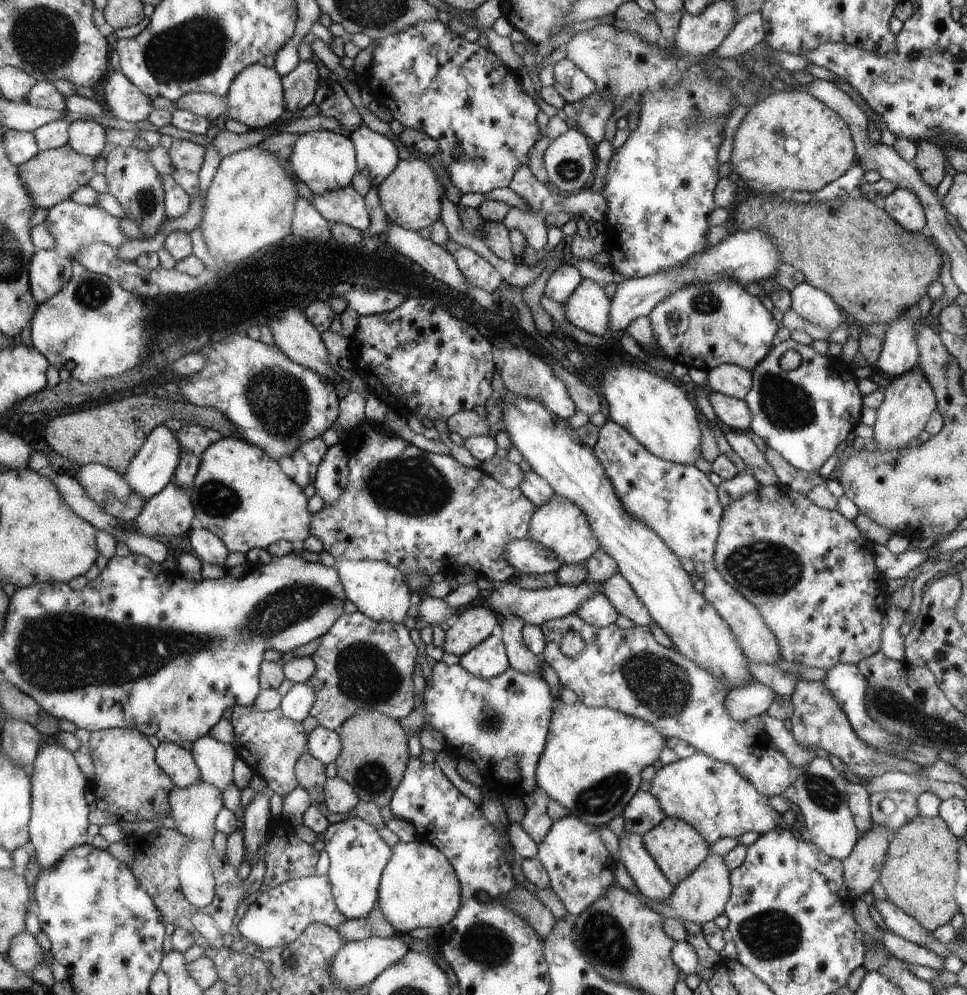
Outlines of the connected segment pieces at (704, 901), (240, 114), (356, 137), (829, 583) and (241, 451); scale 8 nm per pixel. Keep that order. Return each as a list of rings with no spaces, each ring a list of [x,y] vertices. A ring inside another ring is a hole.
[[[710,854],[707,860],[704,860],[704,863],[701,863],[700,867],[696,868],[696,871],[692,872],[691,876],[688,876],[688,879],[685,879],[683,883],[675,887],[675,891],[672,892],[670,898],[660,900],[660,902],[642,895],[621,861],[617,862],[615,878],[618,885],[626,888],[632,894],[638,894],[648,908],[652,908],[654,912],[658,912],[663,918],[678,918],[679,920],[694,922],[694,924],[702,926],[710,921],[714,921],[714,918],[725,912],[731,892],[730,872],[731,870],[726,866],[726,862],[724,862],[722,856],[712,856]]]
[[[254,64],[246,68],[240,75],[236,76],[230,91],[226,95],[226,117],[245,124],[251,130],[268,127],[276,122],[284,114],[284,96],[282,96],[282,82],[274,67],[268,68],[263,65]]]
[[[366,124],[356,128],[350,138],[358,154],[359,172],[362,176],[370,178],[375,188],[378,184],[384,183],[384,180],[399,167],[400,154],[390,138],[376,133]]]
[[[779,484],[762,485],[756,490],[744,494],[736,502],[732,502],[722,519],[722,525],[719,528],[719,544],[716,548],[716,565],[714,566],[723,574],[723,578],[732,586],[732,588],[742,593],[752,605],[755,605],[762,614],[764,621],[770,626],[770,630],[779,640],[780,649],[783,650],[782,658],[801,664],[804,667],[813,667],[820,669],[832,668],[840,662],[858,665],[863,659],[876,655],[880,650],[880,636],[882,636],[882,620],[884,614],[874,608],[876,598],[882,594],[882,588],[886,579],[882,578],[880,570],[874,564],[874,543],[864,538],[858,528],[854,526],[852,520],[844,518],[840,512],[819,508],[810,502],[810,498],[803,493],[796,492],[795,489],[787,488]]]
[[[220,438],[204,452],[202,466],[189,490],[194,519],[192,529],[204,528],[218,536],[228,552],[245,554],[252,548],[266,549],[270,544],[286,540],[300,547],[311,536],[311,521],[314,519],[306,508],[306,496],[302,488],[290,480],[262,449],[238,438]]]

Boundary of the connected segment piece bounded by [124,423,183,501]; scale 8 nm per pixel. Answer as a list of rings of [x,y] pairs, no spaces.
[[[162,424],[147,436],[147,441],[131,461],[124,480],[128,482],[135,492],[138,492],[144,500],[148,501],[152,497],[159,495],[172,482],[175,473],[178,471],[179,460],[182,458],[182,446],[176,439],[175,431],[167,424]]]

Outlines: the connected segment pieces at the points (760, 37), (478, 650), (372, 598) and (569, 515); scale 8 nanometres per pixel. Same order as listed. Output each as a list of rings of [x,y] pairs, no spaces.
[[[758,11],[742,17],[714,54],[720,60],[730,60],[744,56],[762,42],[765,42],[764,20]]]
[[[488,636],[483,643],[460,657],[459,666],[473,676],[484,679],[503,675],[511,666],[510,658],[507,656],[507,644],[501,636]]]
[[[338,560],[337,575],[340,577],[347,600],[354,603],[359,612],[376,623],[383,621],[402,623],[410,617],[415,599],[407,576],[386,562]]]
[[[556,493],[548,504],[536,508],[536,513],[531,519],[530,531],[527,534],[528,538],[534,542],[552,550],[562,560],[562,564],[566,566],[582,564],[582,562],[587,563],[600,549],[599,540],[583,510],[574,502],[566,500]]]

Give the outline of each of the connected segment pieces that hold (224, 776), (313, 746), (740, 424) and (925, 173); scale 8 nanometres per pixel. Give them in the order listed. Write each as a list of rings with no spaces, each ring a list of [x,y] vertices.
[[[208,734],[192,744],[191,753],[202,781],[220,788],[220,792],[224,792],[232,782],[239,783],[233,778],[238,757],[232,744],[219,742]]]
[[[318,726],[307,736],[307,753],[324,765],[335,763],[342,751],[340,736],[331,729]]]
[[[712,392],[709,399],[718,421],[736,431],[750,430],[753,417],[751,408],[745,400],[737,400],[718,392]]]
[[[926,140],[917,141],[917,154],[913,163],[924,182],[937,188],[943,181],[946,171],[946,160],[942,148]]]

